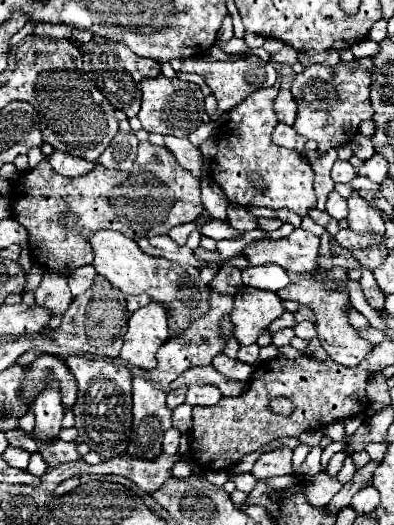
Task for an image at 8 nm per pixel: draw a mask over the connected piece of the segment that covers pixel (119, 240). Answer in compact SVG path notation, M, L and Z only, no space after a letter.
M115 231L95 233L95 237L91 237L91 247L95 251L95 263L93 263L95 271L99 275L105 275L115 289L123 291L125 295L147 293L151 301L157 301L167 309L167 323L169 323L171 335L181 335L195 319L199 319L209 311L207 309L209 285L203 283L195 267L145 255L137 247L137 241L131 241L129 237L123 237L121 233L115 233Z

